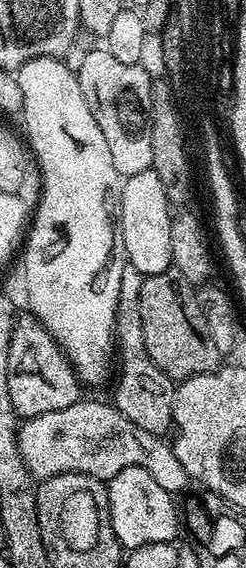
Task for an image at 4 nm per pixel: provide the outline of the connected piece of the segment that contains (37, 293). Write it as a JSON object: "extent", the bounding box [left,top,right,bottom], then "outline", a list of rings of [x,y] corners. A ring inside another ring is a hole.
{"extent":[16,57,124,386],"outline":[[[52,57],[32,59],[16,70],[16,76],[22,92],[20,117],[26,120],[28,145],[38,156],[36,165],[40,170],[38,214],[35,217],[33,214],[34,226],[29,226],[30,238],[26,241],[26,258],[22,261],[29,312],[62,348],[62,354],[69,359],[79,382],[83,386],[102,385],[111,380],[116,365],[114,324],[124,268],[124,250],[116,228],[122,181],[116,167],[112,167],[108,143],[84,99],[84,91],[80,91],[77,72],[67,62]]]}

